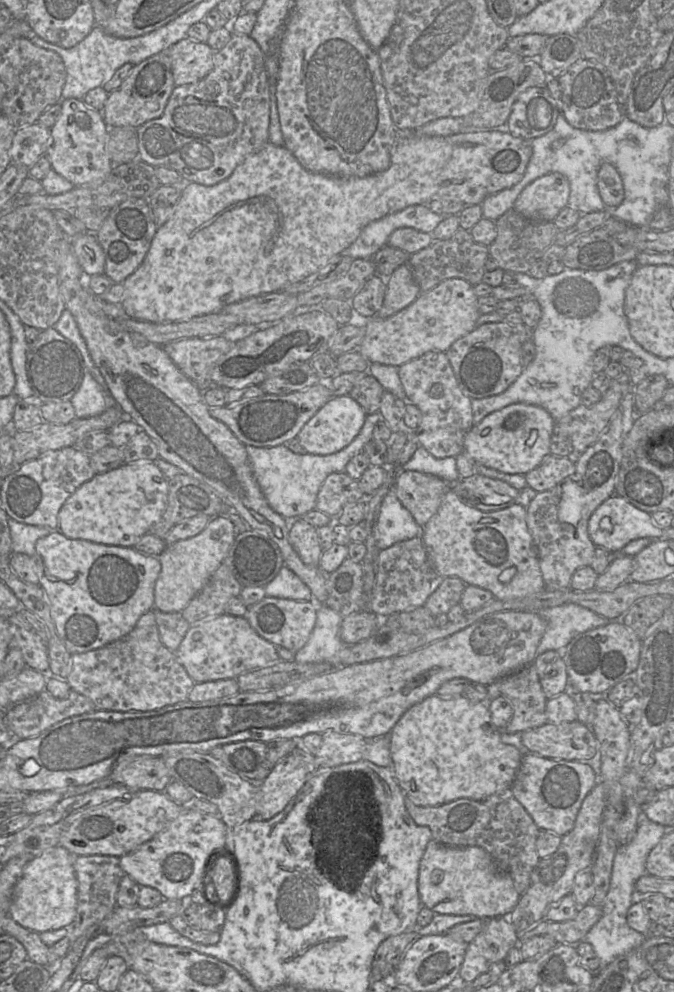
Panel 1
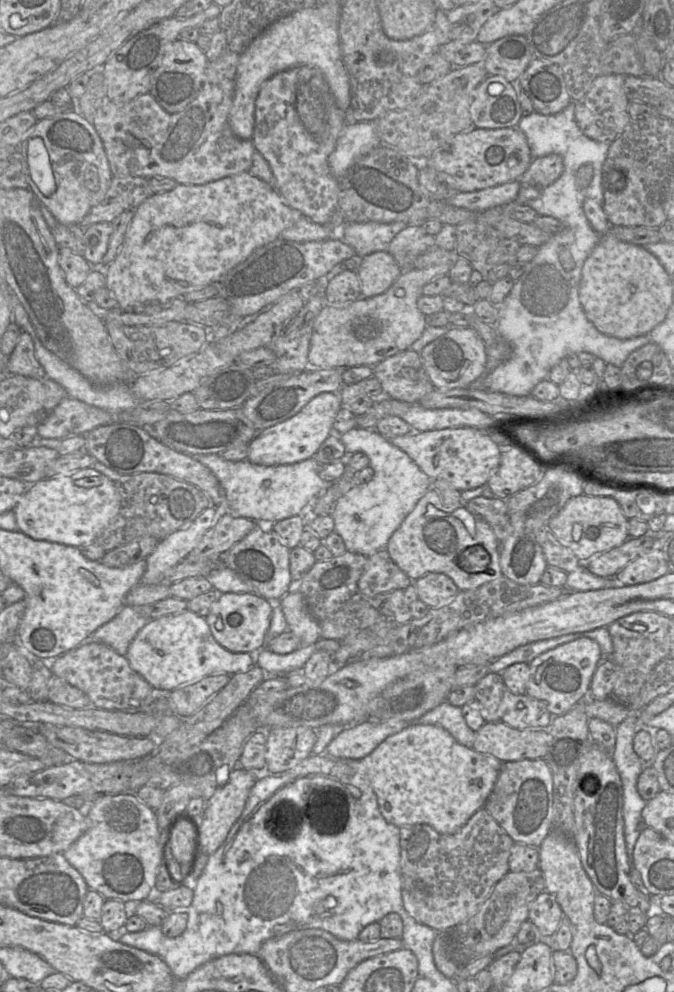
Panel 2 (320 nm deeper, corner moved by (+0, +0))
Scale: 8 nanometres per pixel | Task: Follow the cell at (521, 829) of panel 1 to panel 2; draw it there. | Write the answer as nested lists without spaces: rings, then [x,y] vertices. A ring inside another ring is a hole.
[[[485,807],[452,834],[440,834],[428,824],[400,828],[400,873],[402,901],[418,923],[440,933],[473,917],[494,886],[509,872],[514,840]]]

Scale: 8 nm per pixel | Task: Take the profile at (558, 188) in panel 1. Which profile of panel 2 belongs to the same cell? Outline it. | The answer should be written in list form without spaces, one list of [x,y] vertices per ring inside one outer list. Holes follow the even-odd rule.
[[[548,154],[542,157],[532,158],[528,169],[518,180],[514,181],[543,189],[555,182],[563,171],[562,157],[558,154]]]

